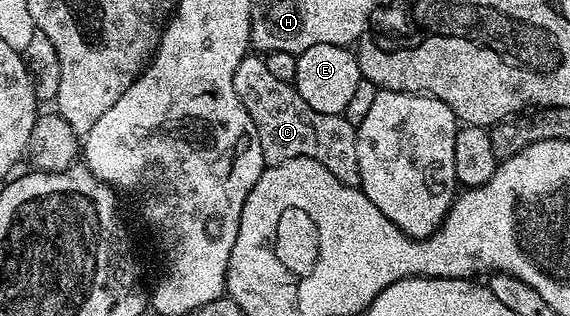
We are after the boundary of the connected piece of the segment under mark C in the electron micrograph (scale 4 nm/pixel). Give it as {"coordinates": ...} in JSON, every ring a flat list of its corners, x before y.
{"coordinates":[[245,56,238,64,238,68,234,72,234,92,238,92,238,100,246,108,250,120,254,120,258,140,262,144,265,163,268,166,277,166,280,162,291,158,313,158,321,162,330,172,334,172,334,176,338,176,338,180,342,180,348,186,356,186,360,180,356,127,350,125,347,118,339,114,323,114,310,108,310,104,306,104,306,100,302,100,302,96,298,96,293,83,276,79,270,73,270,68,266,68,263,57,252,57]]}

